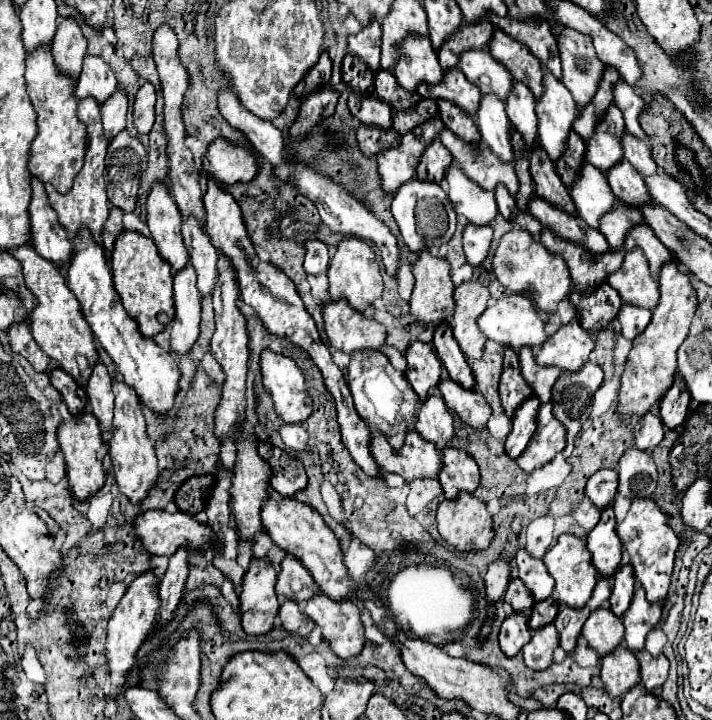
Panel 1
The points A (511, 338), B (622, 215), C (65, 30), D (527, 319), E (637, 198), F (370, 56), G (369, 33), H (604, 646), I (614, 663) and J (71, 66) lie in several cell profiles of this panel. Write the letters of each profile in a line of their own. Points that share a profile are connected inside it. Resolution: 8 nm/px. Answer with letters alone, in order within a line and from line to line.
A D
B
C J
E
F G
H
I

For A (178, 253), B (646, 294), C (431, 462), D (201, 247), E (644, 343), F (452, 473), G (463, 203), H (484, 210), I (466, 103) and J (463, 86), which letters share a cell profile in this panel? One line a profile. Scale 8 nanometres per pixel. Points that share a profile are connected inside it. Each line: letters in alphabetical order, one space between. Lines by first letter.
A
B
C
D
E
F
G H
I J

